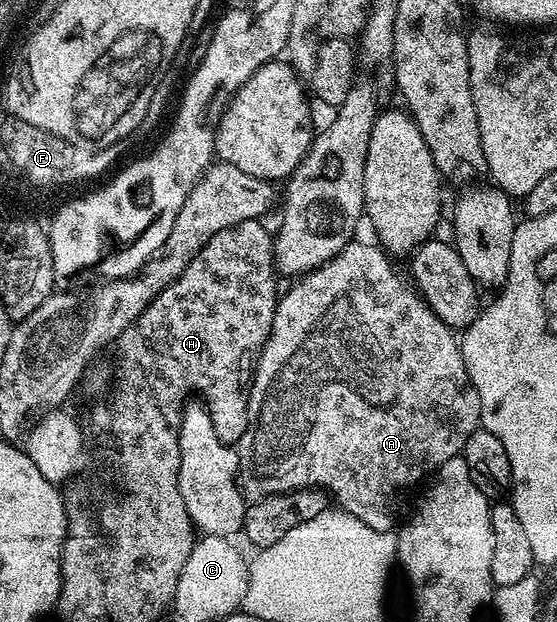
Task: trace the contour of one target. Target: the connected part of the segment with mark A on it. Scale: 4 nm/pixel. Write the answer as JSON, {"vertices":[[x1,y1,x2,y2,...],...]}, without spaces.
{"vertices":[[351,240,351,242,339,252,332,260,328,260,324,265,319,266,318,269,310,271,309,274,301,275,293,283,294,286,290,291,283,293,278,300,278,307,274,313,274,323,270,329,270,335,266,338,266,343,262,349,262,355,258,357,258,366,254,369,254,380,250,384,250,403,248,404,248,428,244,432,244,436,240,436,240,440,236,444,238,452,238,488,242,492,242,497,247,500,255,500,259,498,266,498,270,494,288,493,290,490,304,489,306,487,313,487,325,491,331,499,341,509,345,510,347,514,356,516,356,520,360,520,364,524,368,524,368,528,376,528,377,530,385,530,387,532,395,529,394,521,398,518,398,505,402,502,402,497,421,480,425,474,433,475,446,463,448,460,459,457,461,455,464,444,468,440,468,436,472,436,474,430,479,429,482,421,482,409,480,408,480,400,476,388,470,382,470,377,466,371,464,364,464,356,462,355,462,347,459,339,456,337,455,331,451,330,449,326,444,325,442,321,435,316,430,310,430,307,422,301,421,297,409,285,398,279,398,274,394,271,390,264,391,259,388,257,385,250,377,244,369,246,366,242,358,242,359,240]]}

